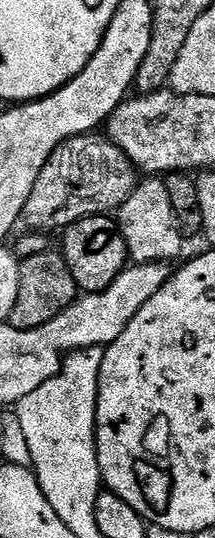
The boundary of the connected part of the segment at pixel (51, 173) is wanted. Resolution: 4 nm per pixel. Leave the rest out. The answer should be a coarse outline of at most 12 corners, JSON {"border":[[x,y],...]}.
{"border":[[105,135],[64,141],[24,224],[53,234],[117,213],[139,183]]}

